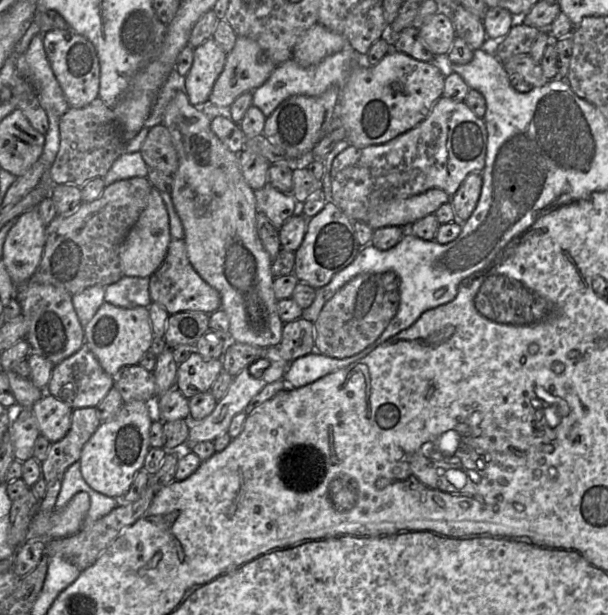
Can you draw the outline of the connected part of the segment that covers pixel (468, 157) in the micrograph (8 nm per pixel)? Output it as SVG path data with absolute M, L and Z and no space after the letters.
M441 97L425 120L404 134L384 144L366 147L349 145L339 153L331 168L331 202L351 220L367 224L369 210L388 200L408 198L434 188L453 196L470 173L483 171L487 142L488 133L484 119L477 117L464 101L454 102Z

